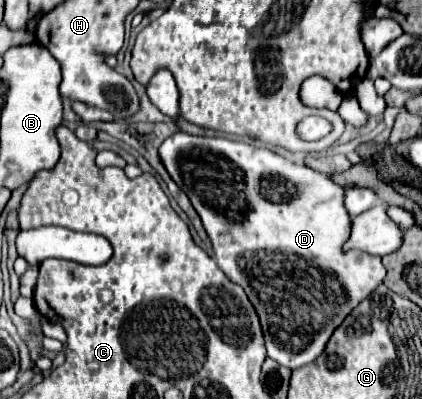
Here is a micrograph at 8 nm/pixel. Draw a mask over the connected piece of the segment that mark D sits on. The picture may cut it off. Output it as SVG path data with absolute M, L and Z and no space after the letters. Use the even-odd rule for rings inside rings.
M178 130L176 134L172 134L170 138L166 138L162 142L158 154L160 154L160 160L162 160L164 168L172 176L172 180L180 186L182 192L186 192L186 196L190 198L194 210L198 212L198 216L200 216L200 220L202 220L202 224L206 228L206 234L208 234L208 238L210 238L210 242L214 246L214 256L216 256L216 262L218 262L220 270L230 280L234 280L236 284L240 284L244 288L246 296L250 298L252 306L256 308L256 314L258 314L260 326L262 326L262 334L264 334L264 342L266 342L266 350L268 350L268 358L276 360L278 364L286 366L290 370L314 362L324 352L326 342L328 342L330 334L334 332L334 328L338 328L338 324L342 324L342 320L348 316L348 312L352 312L352 308L356 304L360 304L360 300L364 300L364 296L368 296L372 290L376 290L376 286L382 284L382 280L384 280L384 266L382 266L378 256L370 256L366 252L356 252L356 250L346 252L342 248L344 240L348 238L348 224L350 224L350 216L342 206L344 188L334 184L326 174L318 174L318 172L314 172L314 170L310 170L306 166L294 164L294 162L274 154L268 148L256 148L256 146L250 146L250 144L244 144L244 142L232 142L228 138L200 138L200 136L192 136L188 132ZM214 196L224 196L222 200L226 200L226 202L216 208ZM230 208L242 208L242 220L230 220Z

